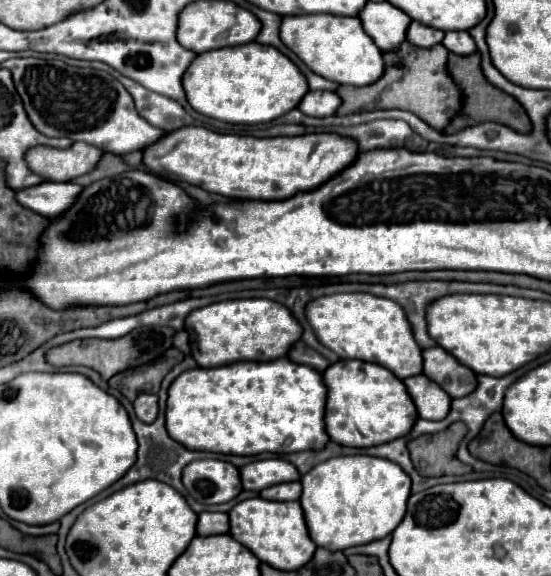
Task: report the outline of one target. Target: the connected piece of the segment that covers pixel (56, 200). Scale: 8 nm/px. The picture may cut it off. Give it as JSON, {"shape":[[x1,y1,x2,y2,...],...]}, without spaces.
{"shape":[[44,182,36,188,16,192,16,196,26,208,46,218,54,218,62,216,68,208,72,208,82,190,84,188,74,182]]}

